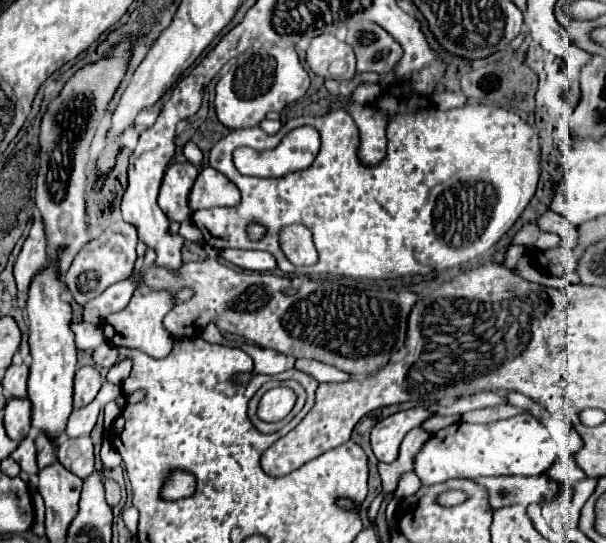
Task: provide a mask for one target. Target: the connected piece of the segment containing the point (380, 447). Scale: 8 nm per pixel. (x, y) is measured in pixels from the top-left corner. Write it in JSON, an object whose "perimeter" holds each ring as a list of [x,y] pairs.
{"perimeter":[[[410,408],[404,412],[396,412],[382,422],[378,422],[372,430],[372,450],[376,458],[398,458],[398,448],[402,438],[408,434],[408,430],[420,426],[426,422],[432,414],[424,408]]]}

